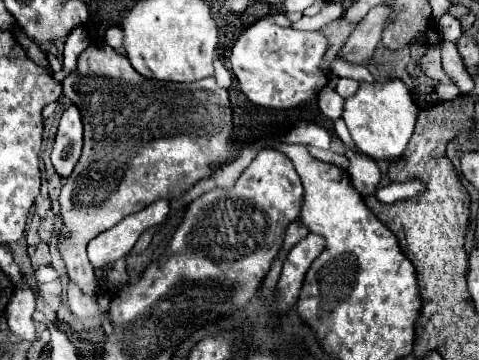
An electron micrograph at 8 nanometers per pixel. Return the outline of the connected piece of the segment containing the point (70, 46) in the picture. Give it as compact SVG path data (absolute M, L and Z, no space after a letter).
M77 27L69 33L67 41L65 41L65 61L63 61L62 71L54 73L55 80L62 82L67 75L75 69L75 63L77 63L77 57L81 55L83 49L89 47L89 37L87 33L83 31L83 27Z

